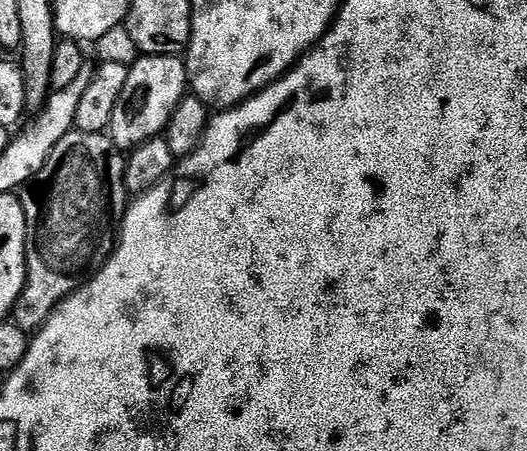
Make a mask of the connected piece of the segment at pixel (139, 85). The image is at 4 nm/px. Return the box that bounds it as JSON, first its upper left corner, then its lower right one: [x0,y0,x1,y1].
[110,54,188,152]

